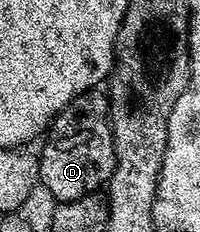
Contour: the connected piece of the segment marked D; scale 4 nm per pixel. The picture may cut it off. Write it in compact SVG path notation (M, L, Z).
M95 88L78 95L52 120L43 141L44 146L38 149L38 181L49 189L57 202L82 199L86 195L103 190L108 180L112 178L116 166L116 152L112 138L112 109L108 106L107 92Z

